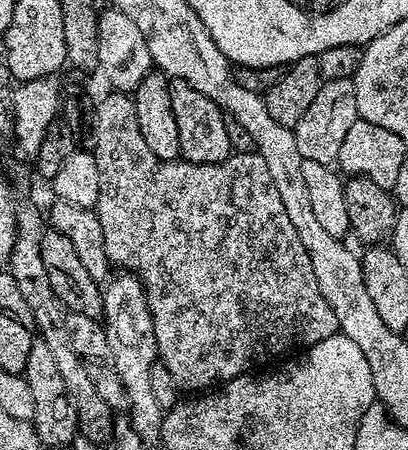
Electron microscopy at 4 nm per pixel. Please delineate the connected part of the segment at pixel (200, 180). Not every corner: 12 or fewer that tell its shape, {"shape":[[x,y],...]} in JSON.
{"shape":[[94,104],[94,210],[203,393],[333,337],[254,153],[159,159]]}

